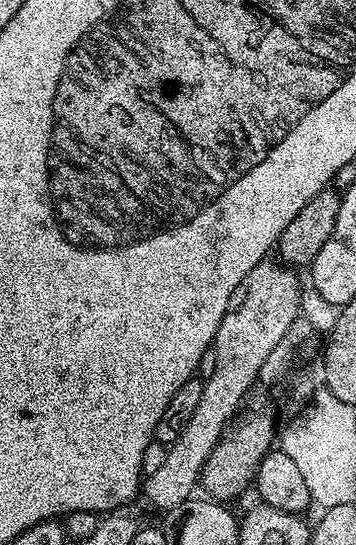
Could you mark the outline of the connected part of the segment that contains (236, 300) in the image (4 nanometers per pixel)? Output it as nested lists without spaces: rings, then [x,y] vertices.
[[[265,258],[258,266],[254,266],[254,270],[250,270],[250,274],[246,274],[246,278],[242,278],[242,282],[234,286],[234,294],[230,294],[230,306],[226,306],[226,314],[222,314],[222,322],[218,326],[218,334],[212,344],[218,357],[214,374],[203,379],[202,399],[198,401],[190,422],[186,422],[186,430],[182,430],[180,437],[168,445],[168,453],[166,459],[162,461],[162,466],[158,466],[158,470],[147,473],[143,481],[142,496],[145,496],[156,508],[176,510],[180,505],[187,504],[193,499],[192,491],[200,484],[200,475],[206,458],[210,458],[214,446],[224,437],[228,425],[241,411],[240,403],[243,402],[244,395],[258,384],[262,366],[266,366],[266,358],[274,354],[274,346],[282,342],[282,338],[288,334],[294,321],[301,319],[300,280],[296,277],[297,269],[273,260]]]

